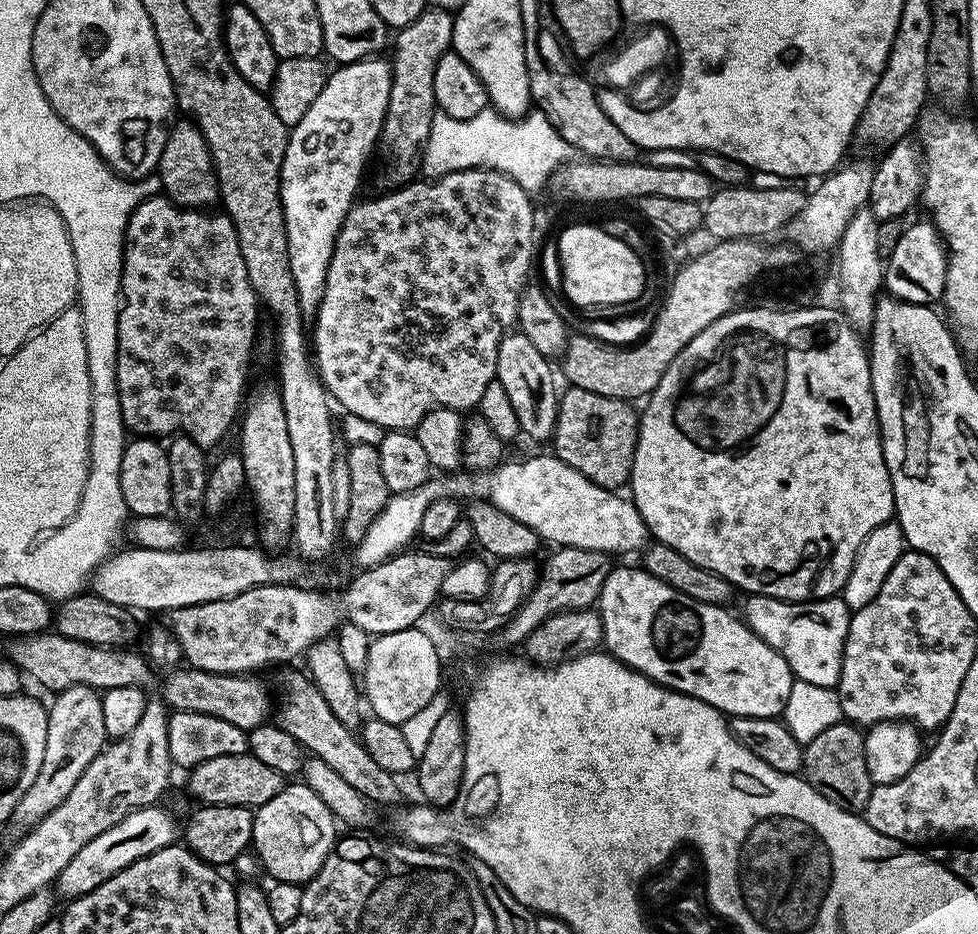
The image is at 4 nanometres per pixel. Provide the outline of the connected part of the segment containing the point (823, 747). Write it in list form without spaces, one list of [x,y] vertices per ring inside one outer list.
[[[841,722],[822,730],[818,738],[803,745],[802,775],[808,784],[840,809],[863,813],[874,787],[869,771],[866,770],[864,732],[851,722]]]

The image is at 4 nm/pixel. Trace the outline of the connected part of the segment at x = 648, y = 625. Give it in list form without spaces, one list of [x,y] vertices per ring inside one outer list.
[[[616,566],[608,573],[598,601],[602,634],[604,635],[602,644],[609,656],[620,660],[627,668],[633,668],[636,672],[641,672],[643,676],[650,678],[656,684],[661,684],[663,688],[672,688],[675,692],[698,698],[702,702],[714,706],[718,711],[723,712],[725,717],[749,716],[750,718],[766,719],[779,717],[786,706],[786,698],[790,698],[790,686],[794,679],[792,670],[778,650],[772,649],[758,634],[752,632],[739,615],[731,616],[727,612],[728,610],[727,607],[719,604],[707,604],[706,602],[698,602],[694,598],[686,598],[686,594],[674,590],[674,586],[666,586],[666,582],[654,578],[651,574],[645,572],[643,567],[620,568],[620,566]]]

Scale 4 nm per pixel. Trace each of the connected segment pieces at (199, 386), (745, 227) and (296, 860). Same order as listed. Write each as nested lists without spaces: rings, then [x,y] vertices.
[[[163,194],[149,196],[136,207],[134,214],[130,214],[130,222],[124,231],[124,273],[120,290],[122,307],[116,351],[116,385],[125,429],[136,438],[168,438],[173,434],[183,434],[193,439],[202,449],[211,450],[231,428],[233,431],[241,415],[240,399],[244,396],[244,379],[248,376],[248,359],[252,356],[252,343],[256,340],[258,297],[255,286],[249,282],[246,274],[246,262],[240,249],[240,235],[236,233],[235,224],[220,210],[181,208]]]
[[[720,186],[713,191],[710,199],[702,205],[702,228],[708,231],[713,241],[747,240],[749,238],[768,238],[771,232],[787,229],[788,223],[802,210],[805,193],[798,189],[758,190],[751,186]]]
[[[296,782],[285,783],[280,792],[270,798],[270,802],[255,809],[251,847],[263,871],[268,871],[273,881],[303,886],[316,877],[332,853],[338,839],[338,821],[326,802],[322,802],[308,784],[292,783]]]

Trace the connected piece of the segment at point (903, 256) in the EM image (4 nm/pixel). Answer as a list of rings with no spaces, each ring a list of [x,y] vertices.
[[[921,218],[917,224],[909,223],[905,227],[894,250],[886,258],[883,287],[887,295],[896,300],[932,306],[943,297],[947,272],[946,249],[941,241],[940,233],[927,219]]]

